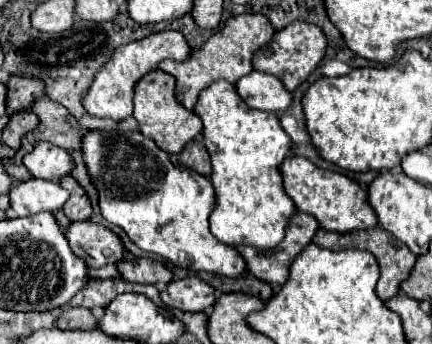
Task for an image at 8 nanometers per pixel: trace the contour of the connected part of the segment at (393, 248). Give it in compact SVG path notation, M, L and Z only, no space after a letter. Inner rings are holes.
M372 228L372 230L354 230L348 234L336 234L336 232L328 232L328 230L318 230L318 234L312 240L314 244L320 244L324 248L360 248L360 250L368 250L376 256L376 260L380 262L380 280L376 286L376 294L380 296L380 300L388 300L394 298L400 292L400 282L404 282L404 278L408 278L412 274L412 266L416 264L416 256L410 252L410 248L396 240L392 234L388 234L384 228Z

